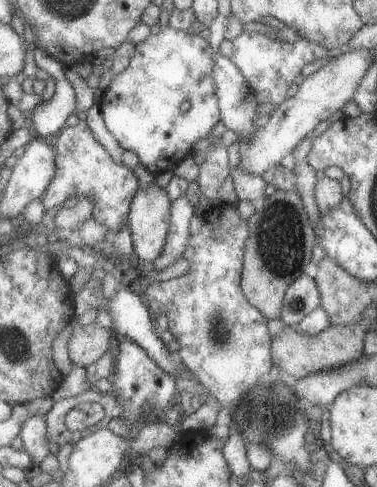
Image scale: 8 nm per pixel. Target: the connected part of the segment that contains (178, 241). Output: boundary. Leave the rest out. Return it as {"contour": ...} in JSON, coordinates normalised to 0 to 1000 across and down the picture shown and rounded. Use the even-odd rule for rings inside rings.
{"contour":[[[483,402],[472,411],[462,411],[456,419],[456,464],[451,464],[451,489],[440,501],[440,513],[430,517],[430,526],[408,538],[414,554],[435,554],[451,542],[462,542],[467,534],[483,534],[493,505],[504,497],[504,452],[515,444],[515,415],[504,411],[504,402]]]}

